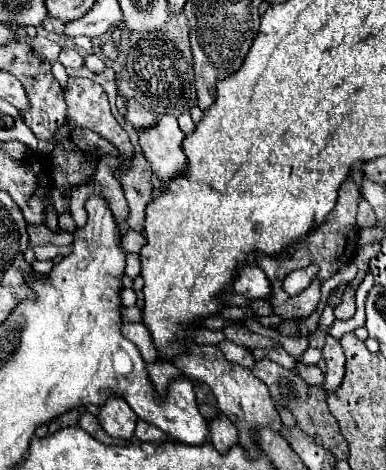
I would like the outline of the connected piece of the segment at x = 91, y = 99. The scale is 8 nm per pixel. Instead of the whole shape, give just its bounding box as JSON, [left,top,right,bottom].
[64,78,132,176]

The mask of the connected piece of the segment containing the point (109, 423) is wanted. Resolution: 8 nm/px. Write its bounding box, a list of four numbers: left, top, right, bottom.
[98,396,138,440]

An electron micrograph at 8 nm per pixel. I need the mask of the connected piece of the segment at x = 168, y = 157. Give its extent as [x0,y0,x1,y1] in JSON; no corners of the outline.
[138,114,188,182]

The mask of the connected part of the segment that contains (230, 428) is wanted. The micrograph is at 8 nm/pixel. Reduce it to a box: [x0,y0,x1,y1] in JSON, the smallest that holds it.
[208,412,238,452]

